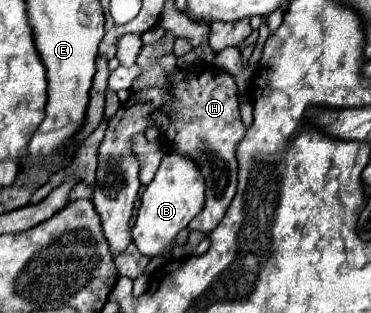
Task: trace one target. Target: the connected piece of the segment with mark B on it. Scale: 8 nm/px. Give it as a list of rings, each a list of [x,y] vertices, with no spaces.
[[[166,153],[160,169],[156,171],[152,183],[146,187],[142,195],[142,207],[136,217],[136,225],[132,227],[134,245],[138,251],[150,259],[164,255],[176,241],[176,235],[202,211],[204,207],[204,183],[202,175],[198,175],[198,167],[190,163],[190,159],[182,159],[182,155]]]

